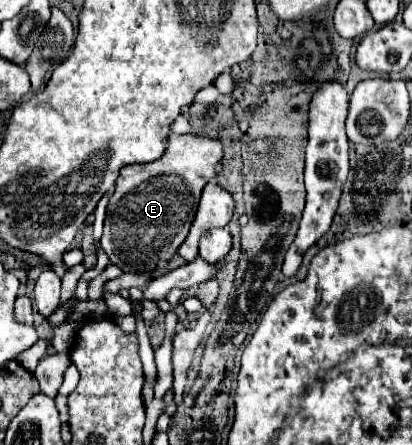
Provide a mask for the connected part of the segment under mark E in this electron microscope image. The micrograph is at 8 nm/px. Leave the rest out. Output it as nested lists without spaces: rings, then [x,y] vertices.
[[[171,134],[165,154],[151,164],[125,166],[107,206],[101,248],[125,272],[153,272],[167,264],[189,234],[203,186],[217,174],[223,144],[205,134]]]

